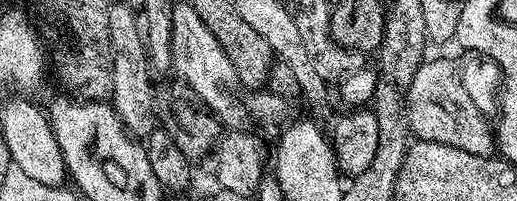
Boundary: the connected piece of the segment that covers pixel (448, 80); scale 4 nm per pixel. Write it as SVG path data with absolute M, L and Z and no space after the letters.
M441 57L422 62L406 91L405 116L410 132L417 139L454 146L475 156L491 157L494 154L494 130L462 85L457 61Z

